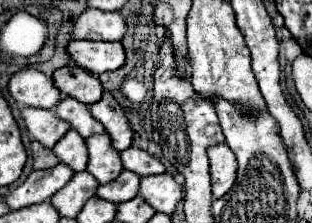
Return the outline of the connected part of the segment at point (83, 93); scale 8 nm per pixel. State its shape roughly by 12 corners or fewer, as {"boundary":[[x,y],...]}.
{"boundary":[[74,63],[56,69],[52,81],[84,105],[102,97],[100,81]]}

